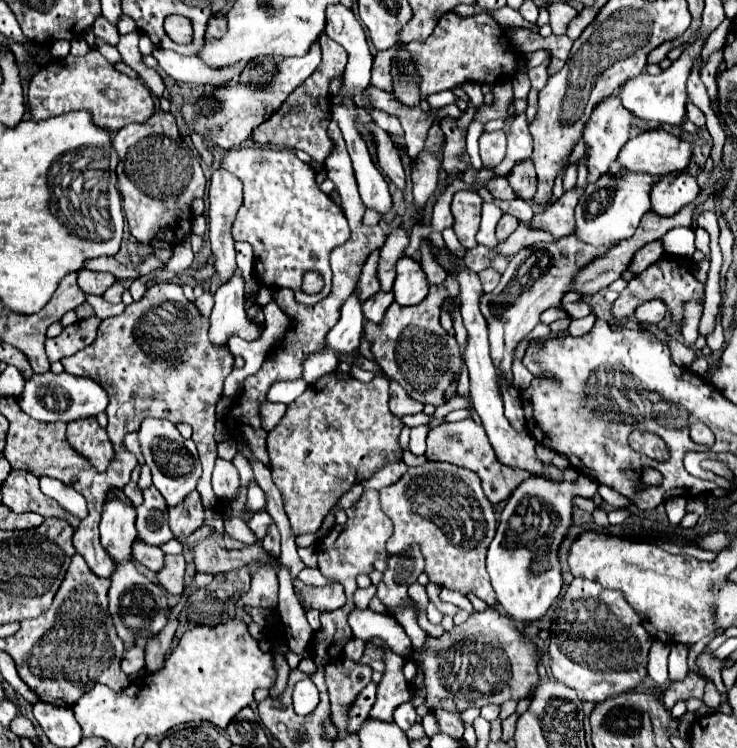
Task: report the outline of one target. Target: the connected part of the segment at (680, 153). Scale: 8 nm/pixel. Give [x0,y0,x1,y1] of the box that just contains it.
[616,130,692,176]

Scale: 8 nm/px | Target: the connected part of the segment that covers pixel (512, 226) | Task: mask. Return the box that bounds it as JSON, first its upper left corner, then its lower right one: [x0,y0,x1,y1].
[496,214,520,240]

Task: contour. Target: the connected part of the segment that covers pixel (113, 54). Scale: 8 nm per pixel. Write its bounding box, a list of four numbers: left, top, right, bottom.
[96,38,120,64]

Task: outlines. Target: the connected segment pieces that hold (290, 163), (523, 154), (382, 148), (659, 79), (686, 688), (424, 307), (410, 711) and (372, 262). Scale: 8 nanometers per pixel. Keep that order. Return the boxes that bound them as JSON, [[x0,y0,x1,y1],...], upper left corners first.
[[222,148,350,304],[494,114,532,176],[370,124,406,192],[618,34,708,126],[664,672,706,710],[364,276,464,408],[394,702,416,732],[360,250,380,300]]

